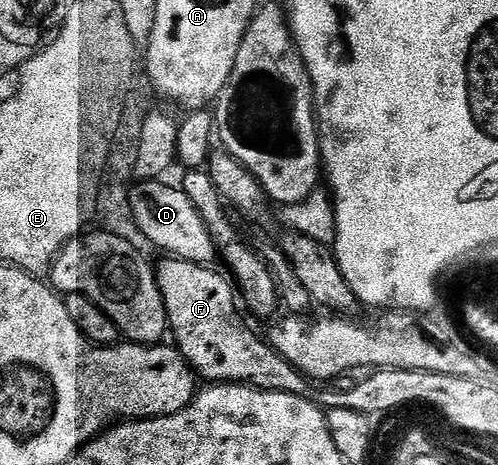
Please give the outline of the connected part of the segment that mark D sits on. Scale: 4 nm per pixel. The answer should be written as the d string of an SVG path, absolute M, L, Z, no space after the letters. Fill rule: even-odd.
M161 179L144 180L131 187L133 227L136 226L142 231L142 236L148 243L155 244L160 251L166 252L162 254L169 254L171 257L187 260L193 264L209 265L214 252L216 256L216 240L200 218L197 203L194 200L190 201L188 193L162 183L166 182Z

